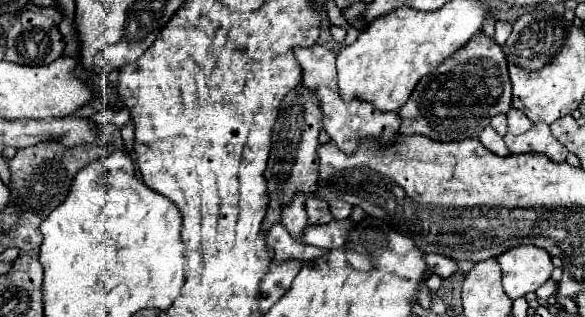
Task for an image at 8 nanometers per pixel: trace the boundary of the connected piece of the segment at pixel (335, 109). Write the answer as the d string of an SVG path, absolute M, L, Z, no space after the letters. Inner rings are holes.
M314 44L310 48L294 48L294 56L298 64L302 66L302 86L318 98L318 106L322 110L322 128L330 134L330 138L338 144L338 148L346 154L354 152L354 146L358 146L358 140L364 136L380 138L384 142L390 142L394 134L398 132L398 116L396 112L378 112L372 104L362 104L358 100L352 100L350 104L344 104L344 100L338 96L336 86L336 56L332 50Z

